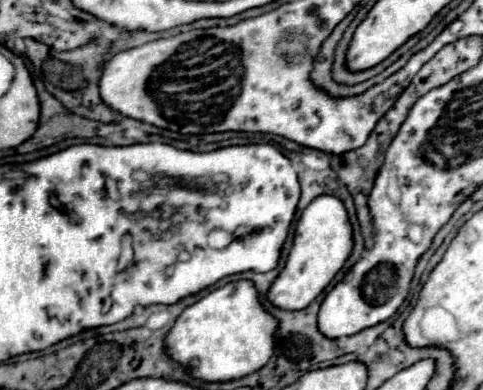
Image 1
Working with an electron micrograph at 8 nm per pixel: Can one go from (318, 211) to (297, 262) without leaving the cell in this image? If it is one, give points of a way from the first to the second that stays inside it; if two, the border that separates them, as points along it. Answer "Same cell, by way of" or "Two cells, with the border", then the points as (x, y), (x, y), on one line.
Same cell, by way of (317, 238)

